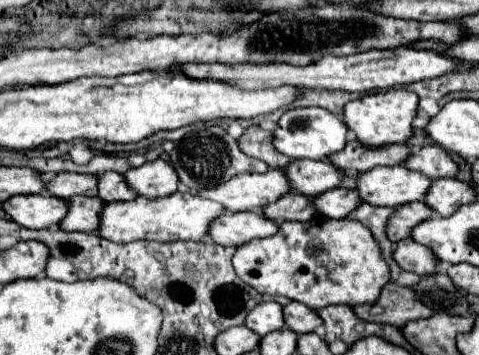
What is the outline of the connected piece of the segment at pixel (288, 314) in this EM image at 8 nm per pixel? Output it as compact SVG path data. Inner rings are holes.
M289 302L283 308L283 318L285 318L287 328L291 328L295 334L313 332L317 326L321 326L317 312L313 312L311 308L307 308L299 302Z

